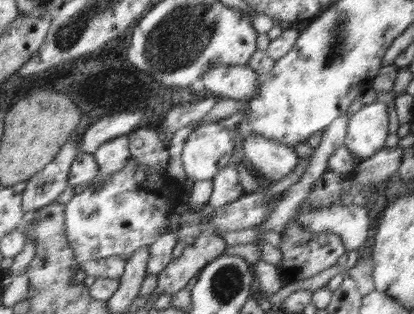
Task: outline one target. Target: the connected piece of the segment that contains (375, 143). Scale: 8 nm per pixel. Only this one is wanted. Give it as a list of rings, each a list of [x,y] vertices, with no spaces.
[[[379,100],[366,104],[350,117],[344,146],[358,159],[367,159],[384,147],[388,130],[387,104]]]

